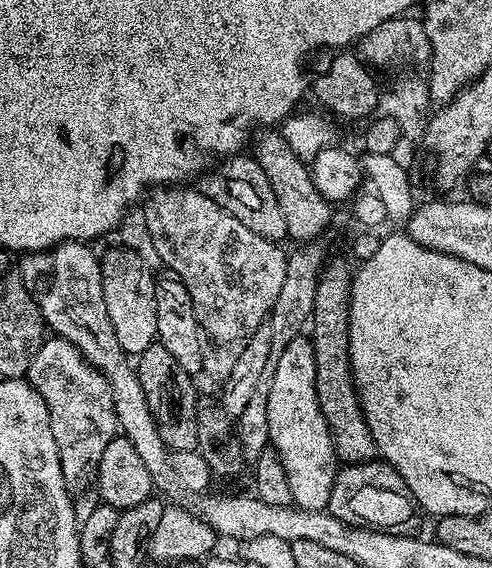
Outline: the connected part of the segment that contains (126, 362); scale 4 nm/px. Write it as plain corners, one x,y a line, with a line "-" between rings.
66,240
62,244
55,244
54,247
47,248
44,252
27,252
19,259
22,261
17,261
18,274
22,277
22,284
30,293
31,299
36,302
45,327
53,335
60,336
76,345
84,359
104,374
104,378
110,383
112,390
119,429
129,438
132,446
136,446
136,451
140,454
141,460
144,461
144,466
148,466
148,474
152,478
155,489
159,493
161,491
170,492
176,488
174,471
170,462
171,451
160,438
160,430
156,430
156,422
148,410
144,390
140,390
140,378
131,357
122,349
120,342
116,342
116,334
112,330
112,322
108,318
108,306
104,306
102,265
96,252
94,256
94,252
90,248
93,247
89,243

